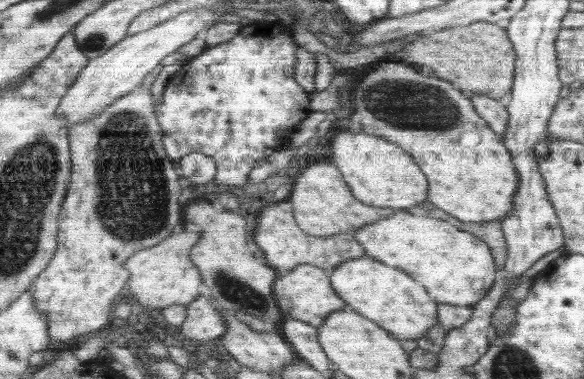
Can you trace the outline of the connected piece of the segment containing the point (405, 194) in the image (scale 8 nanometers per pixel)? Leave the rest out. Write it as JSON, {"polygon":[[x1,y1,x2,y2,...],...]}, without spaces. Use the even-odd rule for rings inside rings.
{"polygon":[[341,132,331,144,333,162,341,170,347,187,363,204,393,210,407,210,428,200,425,174,407,152,393,142,369,134]]}

